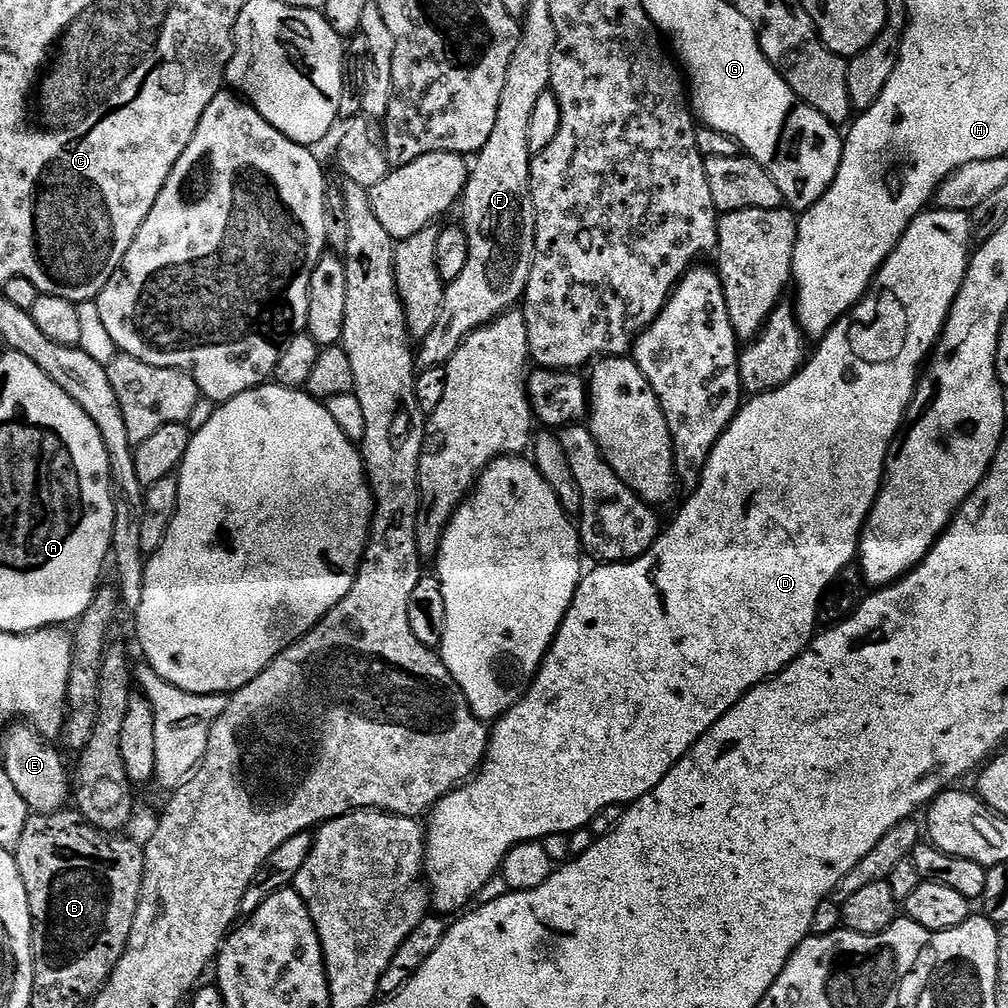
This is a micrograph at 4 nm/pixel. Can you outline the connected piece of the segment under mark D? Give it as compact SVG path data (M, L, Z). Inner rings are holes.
M936 208L935 210L925 210L921 212L920 215L915 216L910 222L906 234L902 234L902 238L898 242L896 249L888 255L884 265L876 271L876 276L872 279L872 285L869 286L867 294L865 294L826 335L819 337L817 344L820 345L817 346L816 353L814 353L813 356L811 353L811 355L805 359L803 368L797 372L796 376L790 378L790 382L786 382L778 390L764 392L761 396L751 397L751 399L741 407L740 411L737 412L735 418L728 423L728 429L724 431L722 438L718 438L718 442L714 446L714 450L702 470L698 486L691 489L689 496L692 497L681 506L680 513L672 520L672 525L670 525L669 528L667 525L667 527L661 531L660 535L656 537L656 541L652 543L650 550L646 550L646 554L642 554L636 560L630 560L622 564L601 563L599 566L596 566L593 572L585 571L583 575L581 575L580 584L576 588L576 593L570 602L568 612L565 614L560 628L556 631L556 636L553 638L551 646L548 647L548 653L545 654L544 661L541 662L540 669L537 670L532 684L528 688L528 691L525 692L524 699L519 700L509 712L505 712L499 720L491 725L490 735L488 737L488 752L484 755L484 763L480 771L477 772L471 780L455 788L453 792L447 792L447 794L432 807L432 811L427 813L424 871L430 889L430 900L437 913L449 914L448 912L456 911L456 913L459 913L461 910L467 909L469 905L477 899L479 892L486 886L487 882L497 876L501 871L506 854L510 854L510 850L514 846L527 844L529 842L540 842L543 841L544 837L550 834L571 834L574 830L578 830L579 828L589 827L594 818L594 814L598 814L598 810L606 810L608 804L627 806L631 804L632 801L645 796L650 790L654 790L654 786L658 786L658 782L662 782L662 778L666 778L666 774L670 769L692 749L694 742L698 742L698 738L702 738L702 734L706 734L706 730L710 730L710 726L714 726L714 722L718 722L718 718L725 716L751 688L764 683L765 680L771 677L777 676L786 665L793 664L793 662L803 654L805 648L811 645L812 637L817 635L818 632L816 624L818 625L818 621L820 620L820 599L824 597L825 590L834 582L836 575L838 575L843 568L849 567L849 565L857 559L858 549L860 547L860 534L864 530L865 522L868 521L868 515L874 506L876 495L880 493L880 485L884 482L884 466L888 462L888 453L892 450L892 442L896 439L900 431L900 426L904 422L904 415L907 414L912 396L916 392L916 382L920 378L922 365L927 361L928 357L932 355L932 350L936 347L936 341L940 338L940 331L944 329L944 323L952 309L954 298L960 293L960 287L962 286L964 275L968 269L970 249L973 247L973 244L974 237L969 213Z

